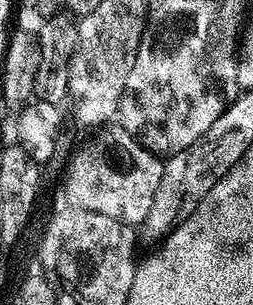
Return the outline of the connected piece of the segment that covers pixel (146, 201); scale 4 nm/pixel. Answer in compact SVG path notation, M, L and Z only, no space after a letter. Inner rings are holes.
M81 142L77 151L67 160L66 174L63 176L64 195L69 204L82 209L90 209L94 213L102 213L106 217L114 217L129 225L143 223L146 213L150 213L150 205L154 205L154 193L158 193L158 181L162 181L163 162L152 152L136 155L136 167L128 169L122 177L110 171L104 163L90 161L90 149Z

